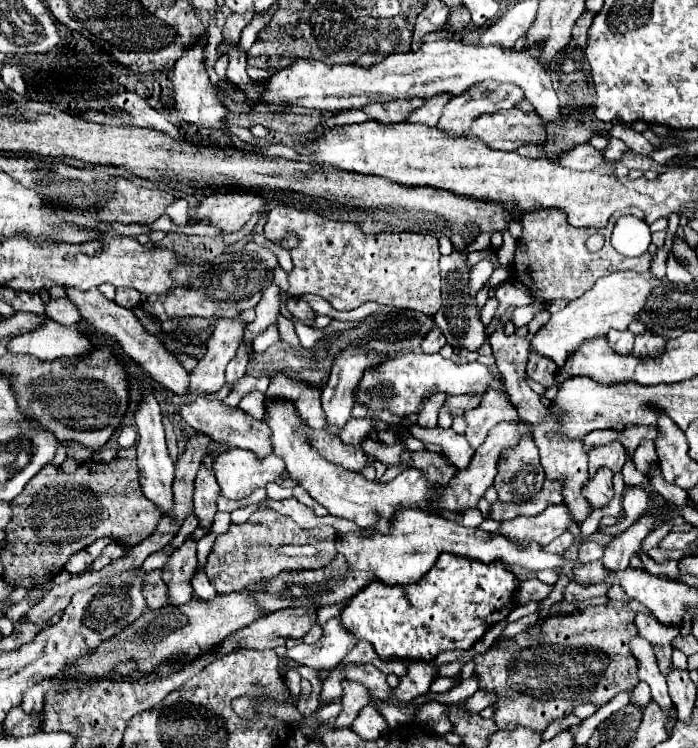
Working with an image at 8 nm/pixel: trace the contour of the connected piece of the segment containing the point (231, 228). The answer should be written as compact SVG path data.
M226 192L210 194L196 208L188 212L190 222L206 222L214 228L220 228L222 234L238 232L254 212L262 212L268 202L256 194L248 192Z

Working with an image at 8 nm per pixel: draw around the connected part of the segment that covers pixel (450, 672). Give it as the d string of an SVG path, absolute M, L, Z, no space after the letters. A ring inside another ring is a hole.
M456 660L456 662L450 662L450 664L442 664L442 666L438 668L438 674L440 674L440 676L448 676L448 678L456 678L456 676L460 674L462 666L464 666L462 660Z

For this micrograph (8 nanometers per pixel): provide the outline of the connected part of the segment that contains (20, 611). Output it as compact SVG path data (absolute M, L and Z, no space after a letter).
M24 598L20 604L14 604L14 606L6 612L6 616L8 616L12 622L18 622L32 606L34 606L34 600L32 600L32 598Z

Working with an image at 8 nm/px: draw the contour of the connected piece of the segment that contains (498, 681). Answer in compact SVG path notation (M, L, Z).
M606 602L602 606L592 606L590 616L594 616L596 630L582 630L582 632L570 632L560 628L554 630L554 616L548 616L538 624L534 624L530 630L520 632L514 638L502 640L488 652L474 658L476 674L480 676L480 686L486 690L494 690L500 698L494 716L494 722L500 730L504 730L508 724L514 726L520 724L536 732L544 732L552 720L566 718L574 706L588 702L604 706L618 692L632 690L638 684L636 660L628 648L634 634L638 634L634 626L634 612L624 602Z

